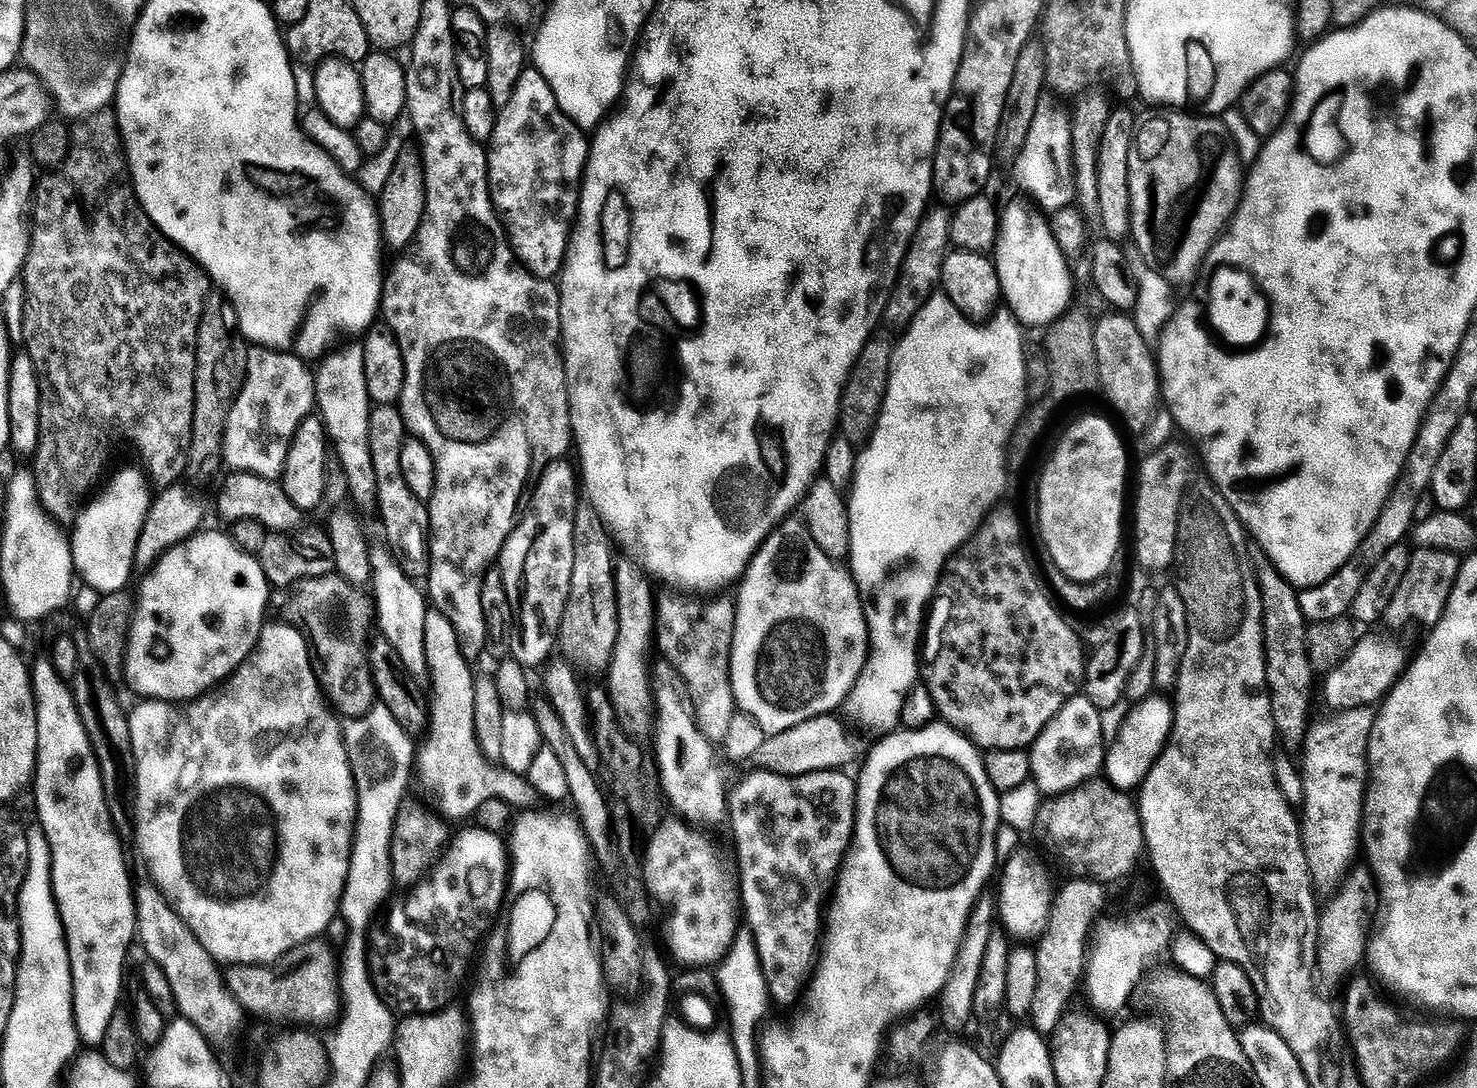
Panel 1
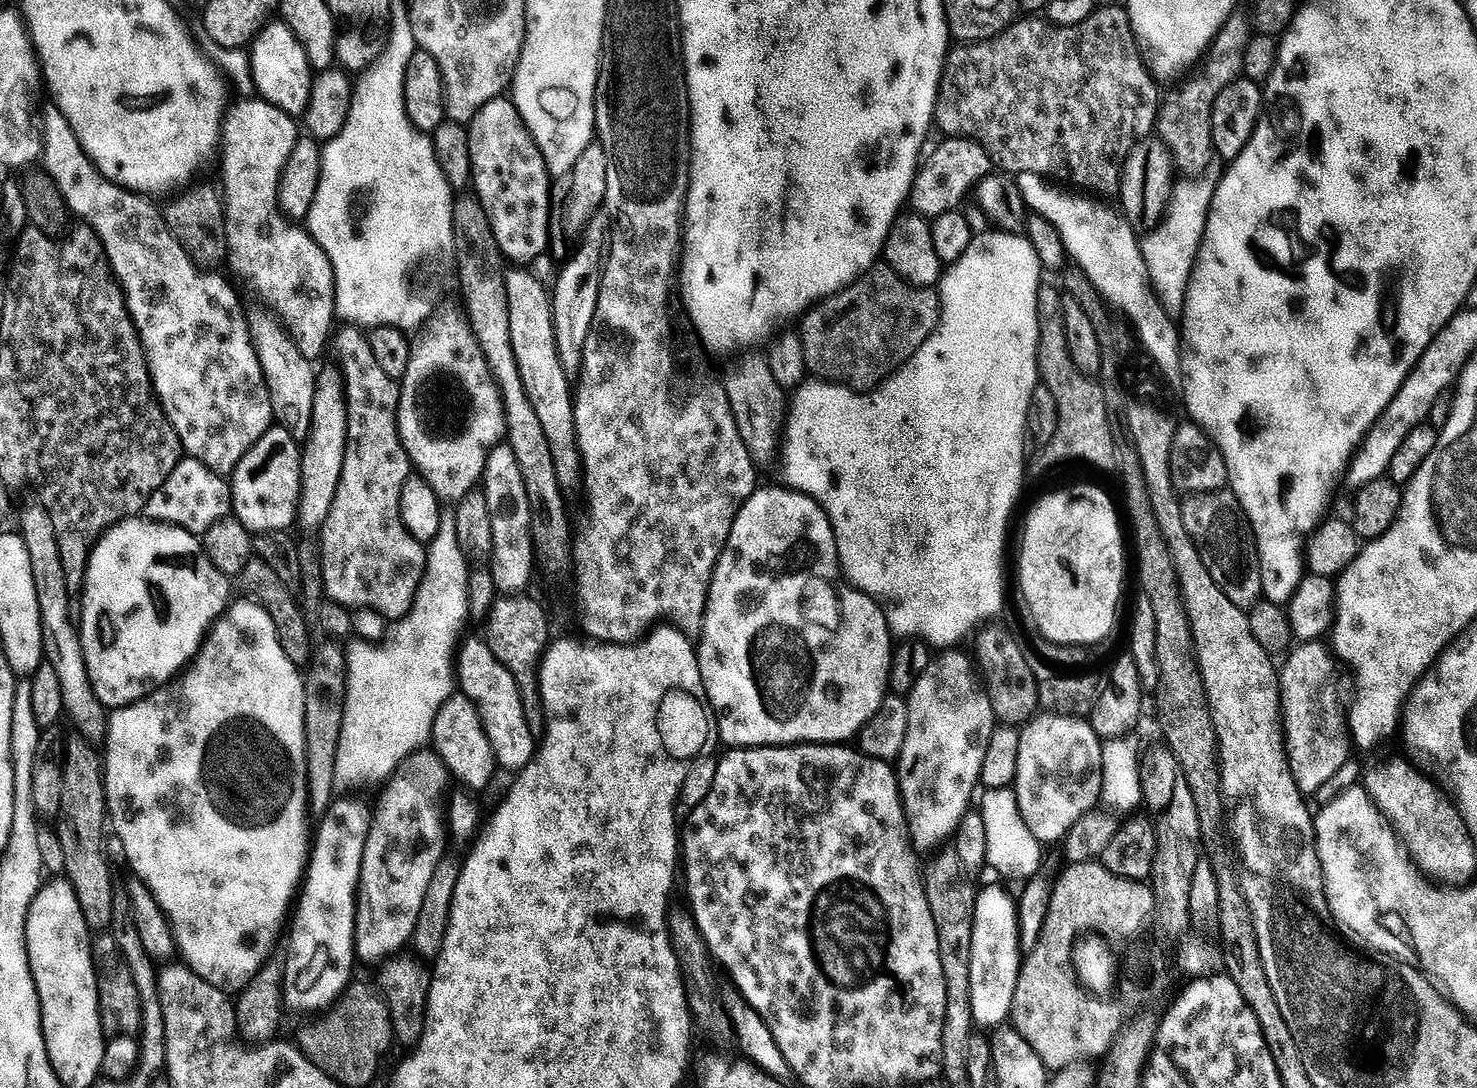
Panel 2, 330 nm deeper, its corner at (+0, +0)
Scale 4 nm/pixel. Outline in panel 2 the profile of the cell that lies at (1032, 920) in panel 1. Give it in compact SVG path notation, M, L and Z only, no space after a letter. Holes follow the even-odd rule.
M996 884L984 890L982 888L977 893L974 942L971 943L970 958L972 1021L979 1029L992 1030L1003 1025L1011 1017L1020 967L1024 963L1020 949L1017 901Z

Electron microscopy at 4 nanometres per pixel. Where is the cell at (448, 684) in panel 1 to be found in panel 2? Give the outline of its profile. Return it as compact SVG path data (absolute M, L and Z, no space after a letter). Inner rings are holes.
M421 750L417 753L415 753L415 755L413 755L411 757L410 765L411 764L412 764L413 772L401 771L398 775L395 775L390 780L390 781L392 781L392 780L393 781L391 782L388 790L384 794L384 798L380 804L380 813L378 813L377 816L375 813L375 816L371 819L371 822L370 822L370 827L368 830L368 841L366 842L366 846L364 847L364 857L362 858L362 862L360 863L360 882L358 885L358 903L356 906L356 931L354 933L354 956L355 956L355 959L357 961L359 961L359 963L361 960L361 962L364 964L376 964L375 966L380 966L380 965L383 965L384 961L393 959L393 957L395 957L397 954L403 953L405 951L405 949L407 949L409 947L412 935L414 934L414 930L418 926L418 914L422 914L422 902L426 902L426 890L430 890L430 882L434 878L434 872L436 869L438 869L438 866L439 866L441 860L445 859L445 856L446 856L446 852L444 852L444 836L445 836L445 840L446 840L446 816L445 816L445 813L442 811L442 804L441 804L441 808L440 808L440 800L438 797L436 797L436 795L438 795L440 792L440 783L442 783L443 780L446 778L449 779L450 773L449 773L444 761L440 758L439 755L437 755L437 753L435 751L432 751L432 750Z

